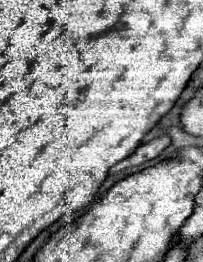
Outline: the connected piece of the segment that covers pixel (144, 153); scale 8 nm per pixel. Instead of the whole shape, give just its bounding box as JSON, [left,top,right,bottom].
[128,136,172,166]

